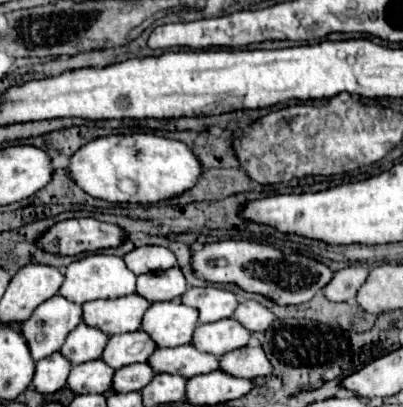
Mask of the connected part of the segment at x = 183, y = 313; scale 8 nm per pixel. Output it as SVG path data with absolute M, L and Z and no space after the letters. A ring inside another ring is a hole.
M180 300L154 302L142 320L142 330L148 332L160 348L190 344L198 326L198 310L182 304Z

